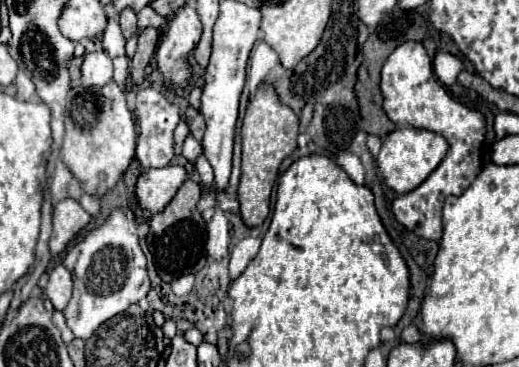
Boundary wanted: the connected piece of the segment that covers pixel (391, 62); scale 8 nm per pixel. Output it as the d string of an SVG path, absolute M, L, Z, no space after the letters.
M404 42L386 58L380 74L382 108L396 126L414 126L442 134L448 142L448 152L436 170L412 192L398 196L392 202L394 218L412 230L416 236L428 240L442 238L442 206L448 196L464 194L474 178L480 174L480 146L484 142L486 120L484 114L450 98L432 70L432 60L420 42Z

